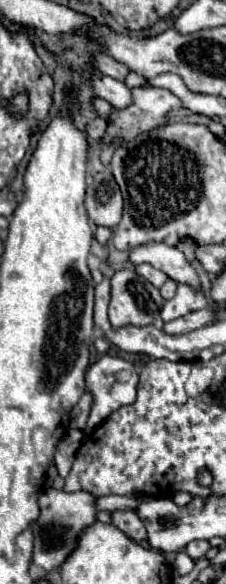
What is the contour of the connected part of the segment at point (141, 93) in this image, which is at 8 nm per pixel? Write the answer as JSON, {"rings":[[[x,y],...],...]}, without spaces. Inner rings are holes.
{"rings":[[[137,87],[133,89],[133,105],[129,105],[123,111],[113,109],[103,141],[111,143],[119,137],[131,141],[139,133],[163,125],[165,115],[171,109],[179,109],[179,107],[181,101],[167,89]]]}

